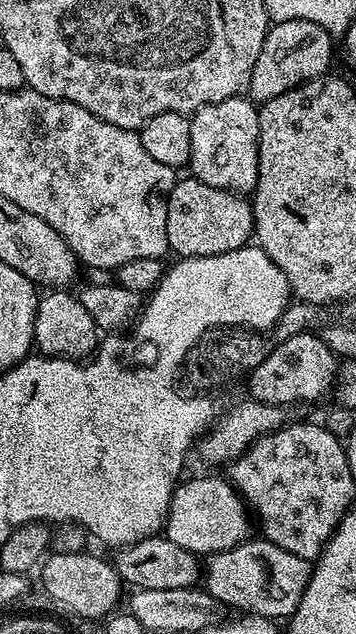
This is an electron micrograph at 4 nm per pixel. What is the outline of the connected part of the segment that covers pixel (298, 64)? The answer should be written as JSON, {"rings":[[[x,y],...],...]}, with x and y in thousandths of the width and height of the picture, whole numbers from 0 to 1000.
{"rings":[[[854,30],[795,32],[770,36],[750,49],[744,66],[722,85],[722,98],[702,118],[702,134],[694,139],[697,156],[730,164],[806,147],[812,140],[857,128],[910,118],[935,88],[938,58],[907,43]]]}

